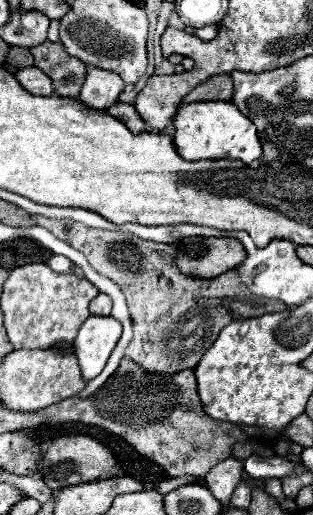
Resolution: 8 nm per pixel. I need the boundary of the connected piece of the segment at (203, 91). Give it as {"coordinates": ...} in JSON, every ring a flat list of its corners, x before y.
{"coordinates":[[214,75,202,85,194,87,192,93,184,97,182,103,192,101,230,101,232,99,232,77,230,75]]}

